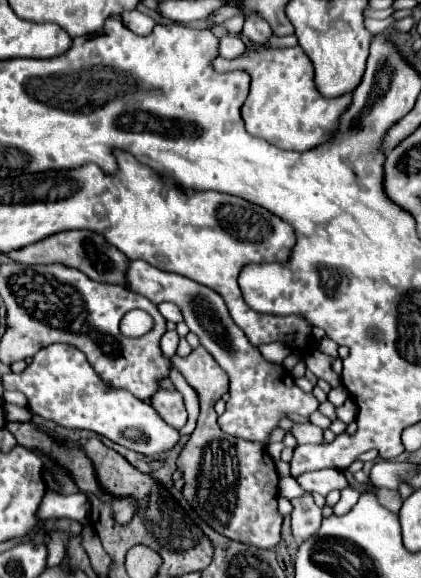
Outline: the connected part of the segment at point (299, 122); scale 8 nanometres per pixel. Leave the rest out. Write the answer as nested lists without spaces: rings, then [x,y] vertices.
[[[252,42],[242,56],[226,60],[214,58],[212,68],[216,72],[244,70],[250,74],[250,94],[242,106],[242,118],[246,130],[252,136],[264,138],[282,150],[310,150],[332,136],[340,114],[348,108],[352,94],[340,98],[322,98],[314,86],[314,70],[310,58],[300,46],[296,48],[268,48]]]

